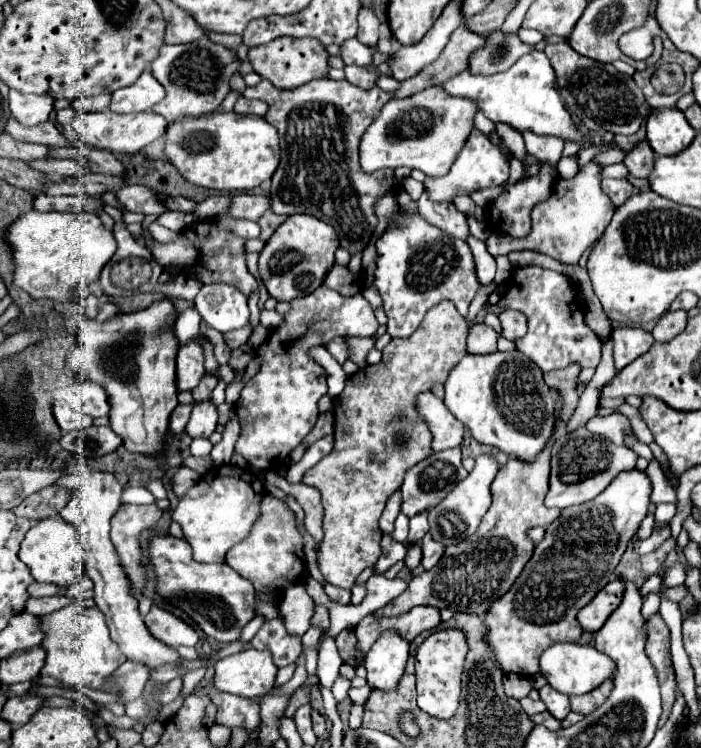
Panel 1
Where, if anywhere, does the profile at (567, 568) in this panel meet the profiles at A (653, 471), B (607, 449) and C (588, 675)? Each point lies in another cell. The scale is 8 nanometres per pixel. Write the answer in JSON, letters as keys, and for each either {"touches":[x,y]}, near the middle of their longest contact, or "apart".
{"A":{"touches":[651,484]},"B":{"touches":[601,492]},"C":{"touches":[549,647]}}

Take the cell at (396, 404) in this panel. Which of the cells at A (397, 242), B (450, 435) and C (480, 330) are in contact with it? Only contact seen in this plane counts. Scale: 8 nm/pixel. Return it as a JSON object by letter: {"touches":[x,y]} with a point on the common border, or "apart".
{"A":{"touches":[425,314]},"B":{"touches":[423,420]},"C":{"touches":[466,339]}}

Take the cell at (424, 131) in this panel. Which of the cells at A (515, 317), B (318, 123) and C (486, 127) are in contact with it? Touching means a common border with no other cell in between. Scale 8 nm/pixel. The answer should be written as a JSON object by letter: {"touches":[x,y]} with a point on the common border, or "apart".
{"A":"apart","B":{"touches":[373,121]},"C":{"touches":[473,119]}}

